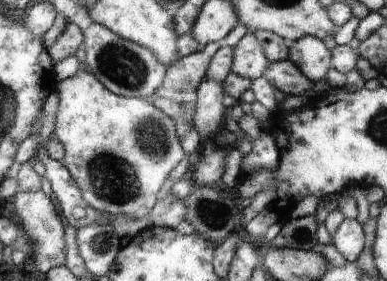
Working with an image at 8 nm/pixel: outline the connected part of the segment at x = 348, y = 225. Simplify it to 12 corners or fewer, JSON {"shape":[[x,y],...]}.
{"shape":[[344,218],[332,242],[348,262],[364,247],[362,224]]}

